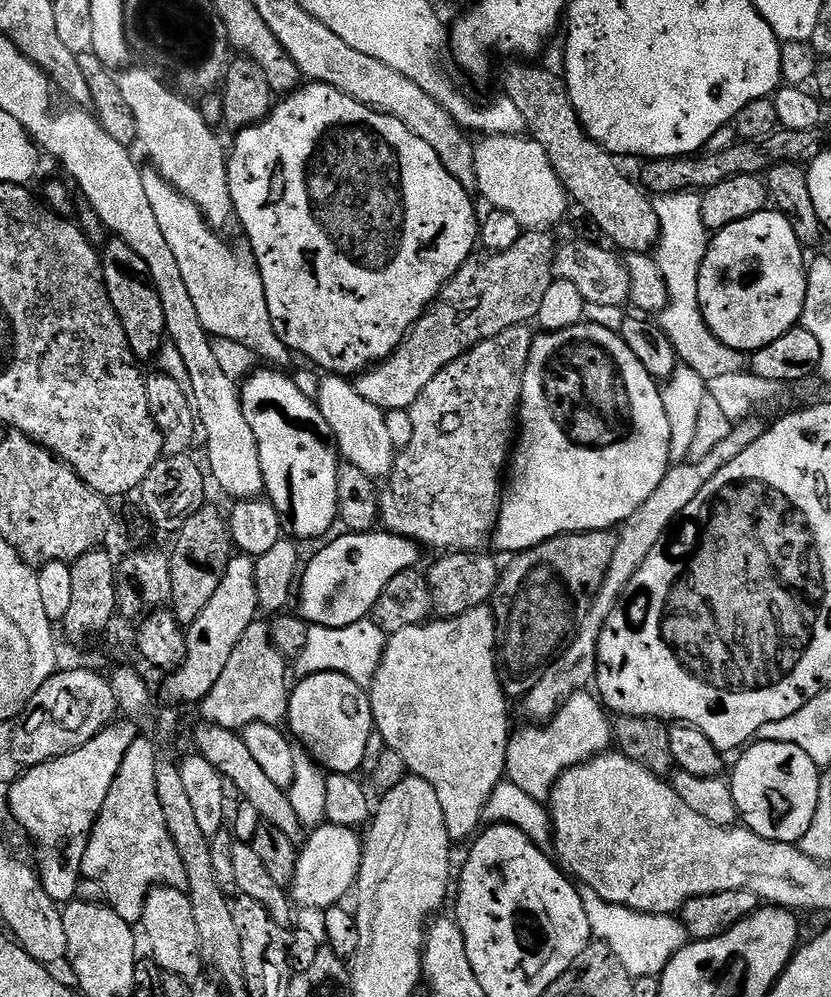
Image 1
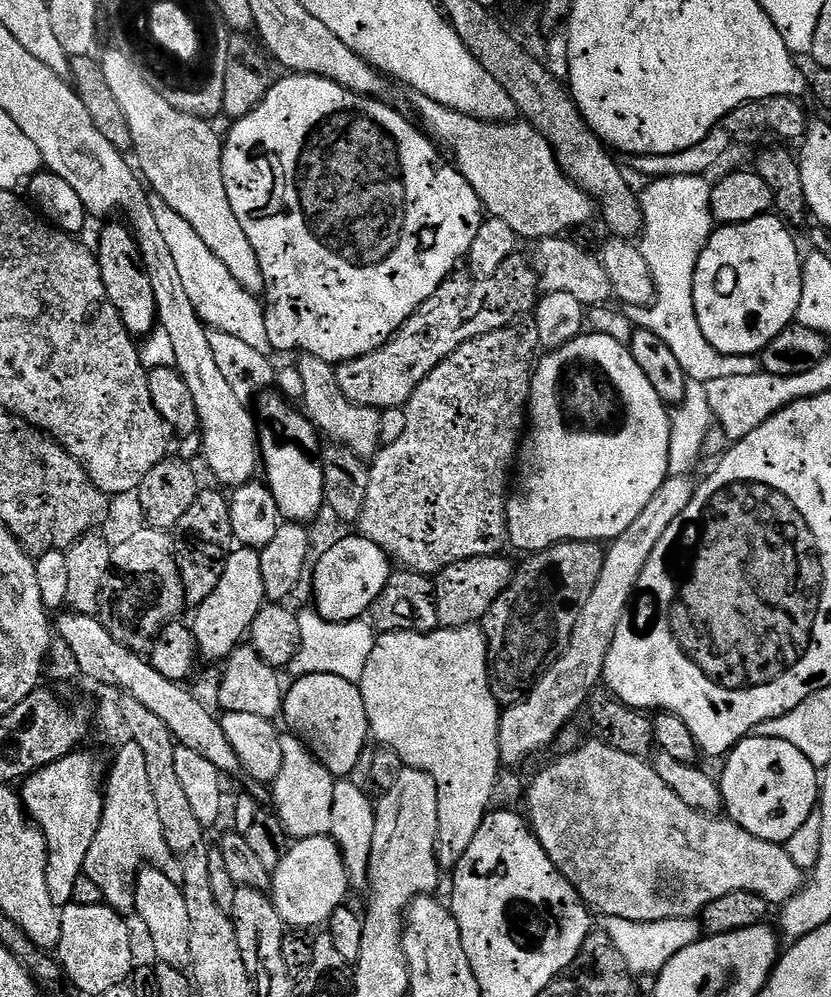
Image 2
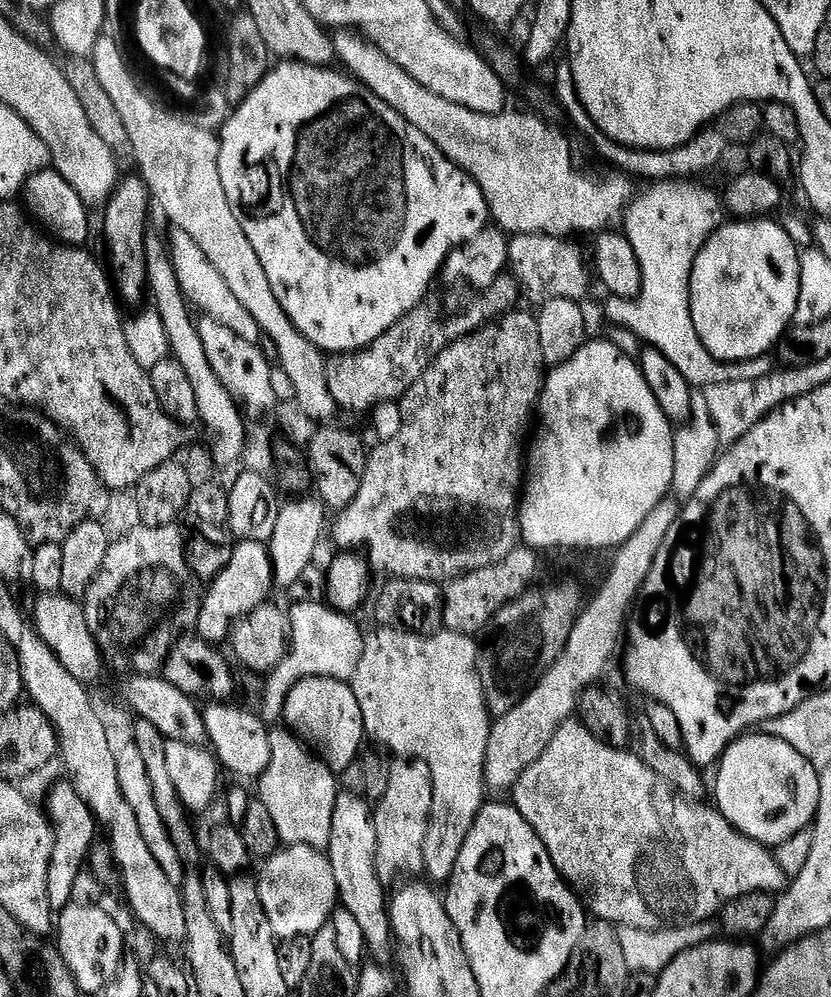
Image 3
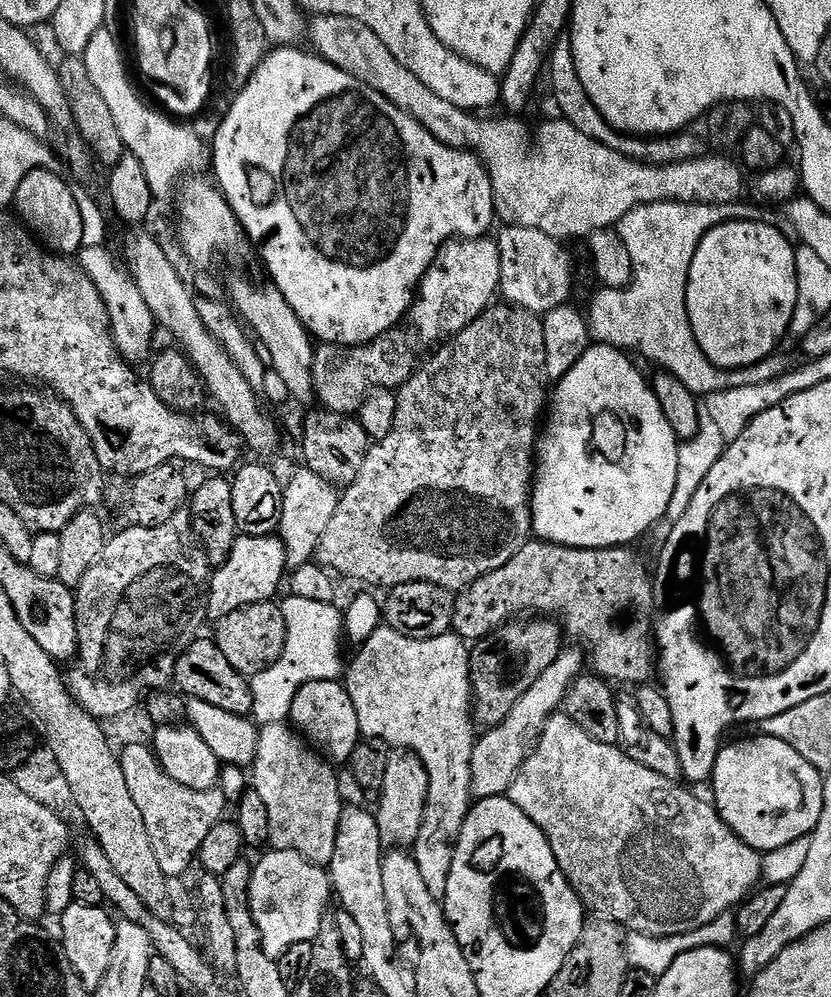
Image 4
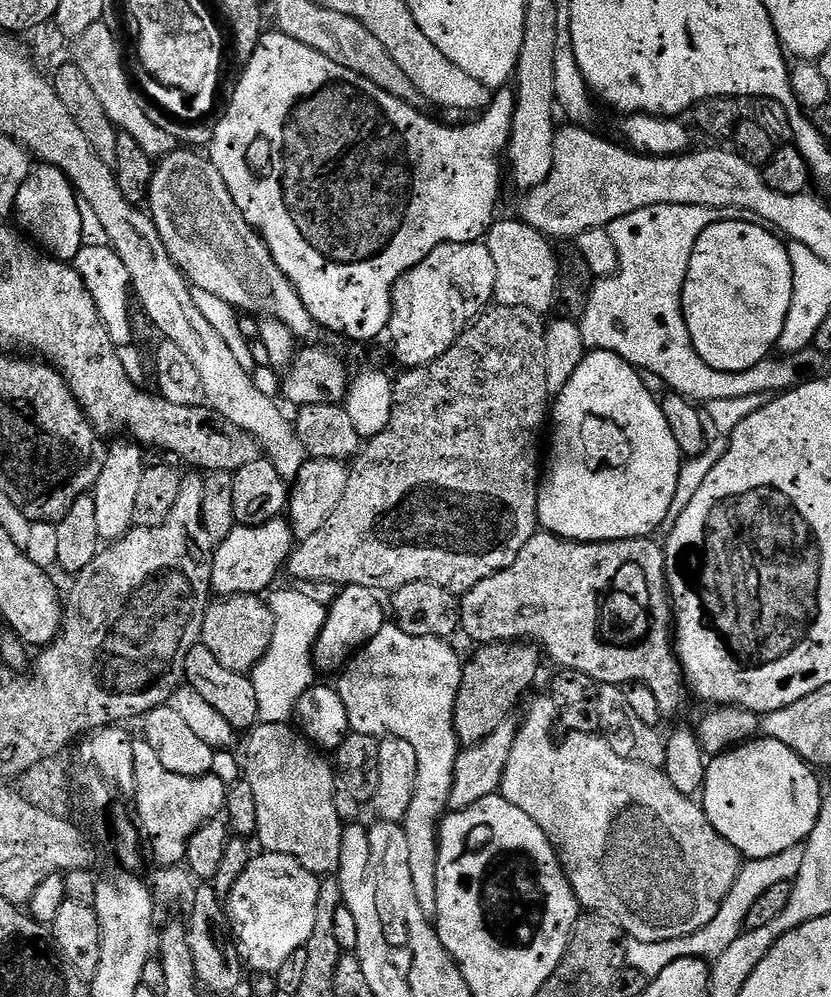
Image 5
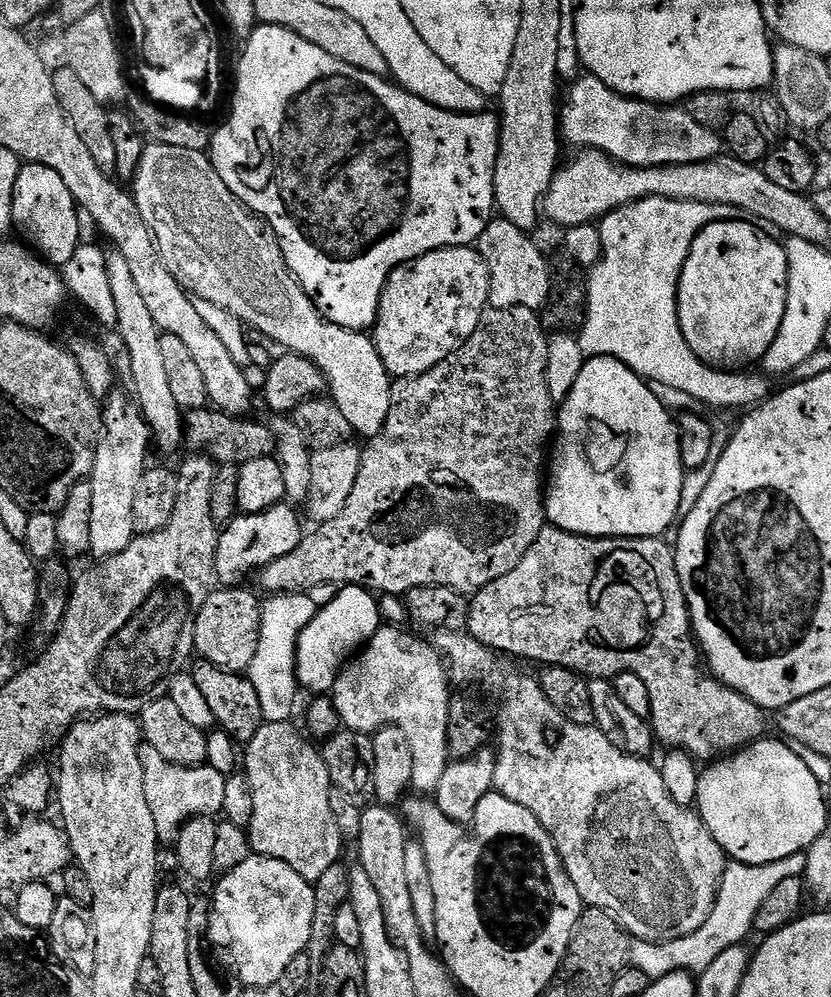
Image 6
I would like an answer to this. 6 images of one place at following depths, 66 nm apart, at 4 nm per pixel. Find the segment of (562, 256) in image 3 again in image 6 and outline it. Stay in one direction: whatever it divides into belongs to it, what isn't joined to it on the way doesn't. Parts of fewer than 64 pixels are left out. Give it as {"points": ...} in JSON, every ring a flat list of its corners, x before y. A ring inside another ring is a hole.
{"points":[[494,218,482,230,478,251,490,274,488,302,494,308,543,309,550,294,549,257,531,240,529,233,503,218]]}

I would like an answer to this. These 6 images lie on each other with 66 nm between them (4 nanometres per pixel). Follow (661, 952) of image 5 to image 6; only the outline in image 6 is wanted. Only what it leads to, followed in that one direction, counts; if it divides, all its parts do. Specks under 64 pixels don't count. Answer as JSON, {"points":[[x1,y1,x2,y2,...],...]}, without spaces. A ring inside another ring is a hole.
{"points":[[807,851,790,854,790,858,778,858,778,862,766,862,762,866,729,863,716,895,714,910,710,910,710,918,706,918,706,922,702,922,694,934,686,934,686,938,665,940,663,944,633,939,628,945,631,967,642,970,642,974,646,974,652,981,661,980,675,972,704,972,706,966,718,958,718,954,730,950,730,946,744,944,747,936,753,935,754,914,758,914,758,909,774,891,774,886,778,886,782,878,803,876,807,865]]}

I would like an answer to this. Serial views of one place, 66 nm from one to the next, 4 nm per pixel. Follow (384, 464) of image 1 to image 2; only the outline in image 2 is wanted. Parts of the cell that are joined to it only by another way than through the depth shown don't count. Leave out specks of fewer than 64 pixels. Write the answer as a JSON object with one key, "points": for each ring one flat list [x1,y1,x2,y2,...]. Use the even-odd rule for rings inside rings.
{"points":[[301,355,298,367,305,386,305,394,302,399,302,411,316,427,317,433,329,436,332,444,340,444,343,448,349,448,355,456,371,458,380,451,380,412,374,408,358,406,346,398,346,394,340,392,336,381,335,367,322,358]]}

